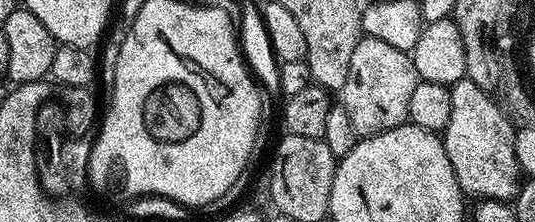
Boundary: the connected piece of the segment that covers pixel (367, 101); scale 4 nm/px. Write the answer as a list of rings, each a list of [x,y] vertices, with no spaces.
[[[362,36],[355,52],[351,54],[347,83],[339,91],[340,104],[345,106],[353,130],[359,135],[372,135],[406,124],[409,120],[407,103],[411,103],[418,80],[410,54],[380,39]]]

